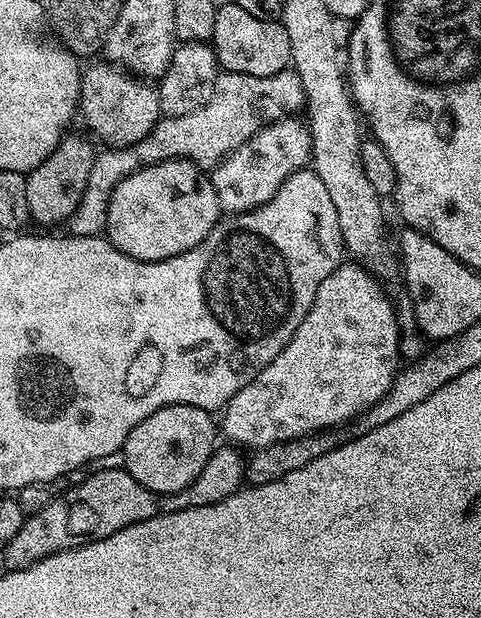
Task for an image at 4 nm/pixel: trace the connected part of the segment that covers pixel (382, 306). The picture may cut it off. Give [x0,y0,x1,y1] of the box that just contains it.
[219,263,402,451]

